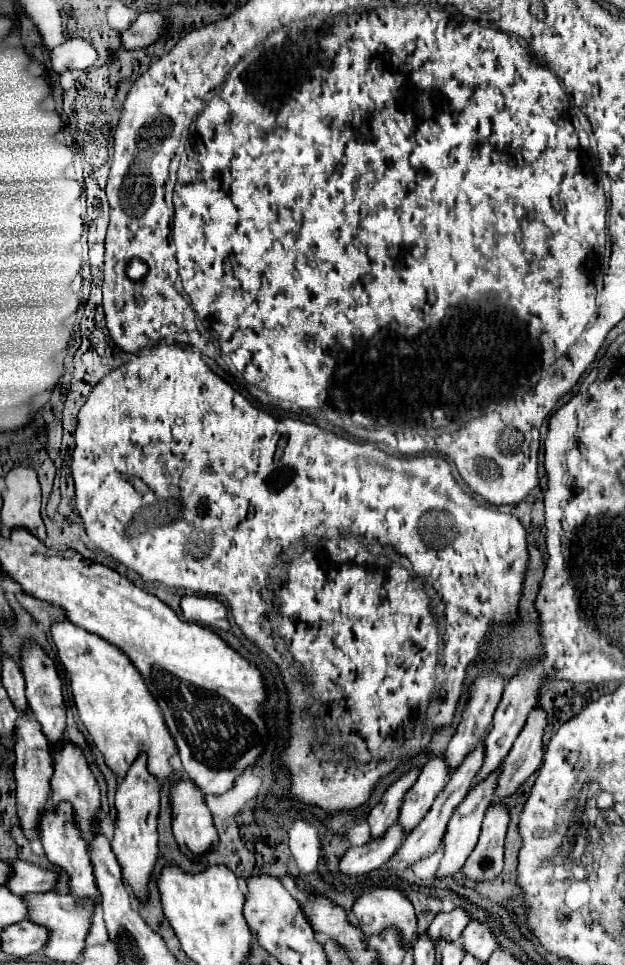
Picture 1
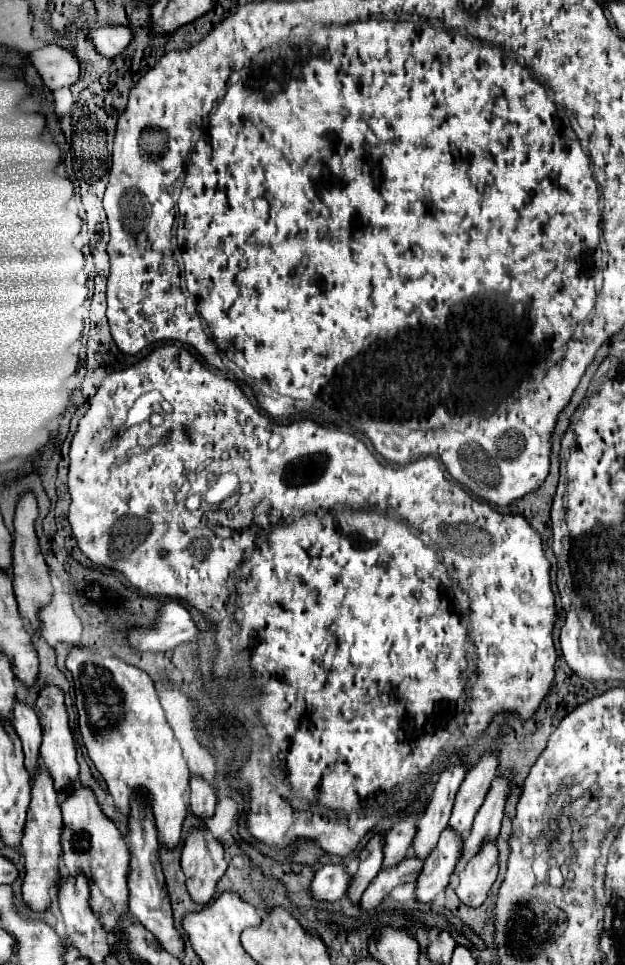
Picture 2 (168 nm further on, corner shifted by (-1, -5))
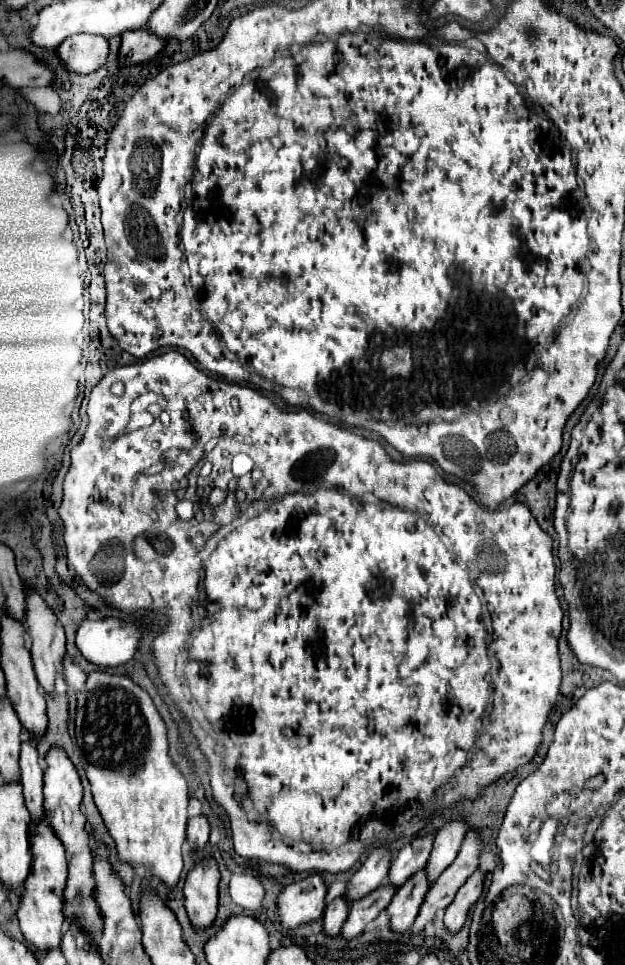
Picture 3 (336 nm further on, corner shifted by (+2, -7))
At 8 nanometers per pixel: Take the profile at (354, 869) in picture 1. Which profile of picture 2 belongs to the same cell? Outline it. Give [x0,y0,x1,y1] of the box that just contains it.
[312,863,352,901]

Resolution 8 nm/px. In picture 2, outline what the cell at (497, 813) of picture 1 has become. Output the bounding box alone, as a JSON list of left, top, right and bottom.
[456,841,498,907]

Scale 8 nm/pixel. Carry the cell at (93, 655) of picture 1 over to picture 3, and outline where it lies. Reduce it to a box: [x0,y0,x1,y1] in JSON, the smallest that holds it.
[75,671,187,887]

